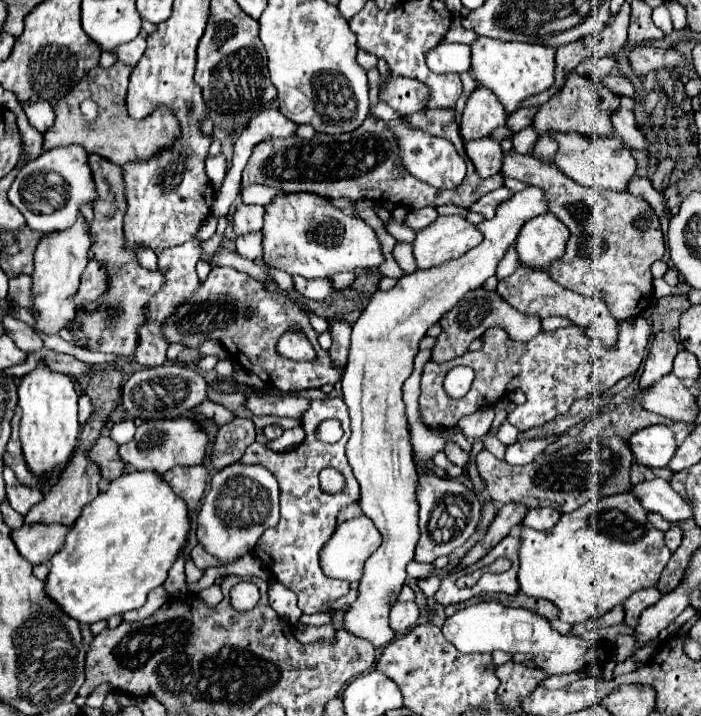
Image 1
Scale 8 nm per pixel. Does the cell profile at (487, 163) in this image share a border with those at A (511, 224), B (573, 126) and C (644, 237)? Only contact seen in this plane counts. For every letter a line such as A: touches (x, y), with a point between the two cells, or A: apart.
A: apart
B: apart
C: touches (500, 161)

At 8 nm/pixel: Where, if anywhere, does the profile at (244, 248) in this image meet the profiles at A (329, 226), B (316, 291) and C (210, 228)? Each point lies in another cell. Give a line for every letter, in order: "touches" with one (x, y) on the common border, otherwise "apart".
A: touches (262, 243)
B: apart
C: apart

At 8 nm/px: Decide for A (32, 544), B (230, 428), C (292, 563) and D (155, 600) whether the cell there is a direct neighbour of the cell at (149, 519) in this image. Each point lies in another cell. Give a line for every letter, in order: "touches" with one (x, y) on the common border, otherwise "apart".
A: touches (62, 548)
B: apart
C: apart
D: touches (145, 601)

